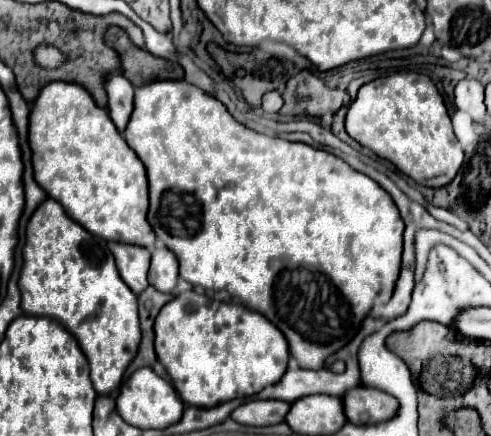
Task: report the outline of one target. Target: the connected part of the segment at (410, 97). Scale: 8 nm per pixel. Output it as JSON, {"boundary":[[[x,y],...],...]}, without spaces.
{"boundary":[[[402,71],[361,86],[357,100],[349,106],[349,112],[345,118],[345,130],[361,146],[393,162],[401,172],[405,172],[415,182],[433,178],[433,186],[445,186],[455,178],[455,174],[459,172],[463,164],[463,148],[453,134],[453,126],[451,126],[449,112],[445,108],[445,100],[427,74]]]}

